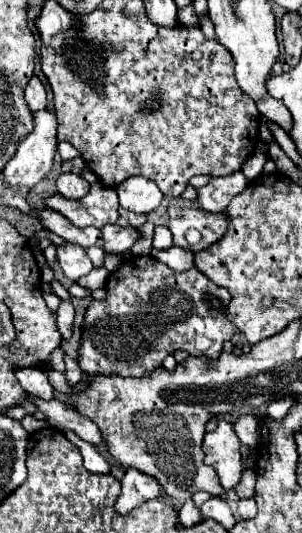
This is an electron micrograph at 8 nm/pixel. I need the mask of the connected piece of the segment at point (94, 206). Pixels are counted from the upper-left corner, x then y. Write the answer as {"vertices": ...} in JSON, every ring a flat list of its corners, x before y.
{"vertices":[[96,182,92,184,88,196,84,196,82,200,68,200,62,194,48,194,48,196,42,196,38,206,60,212,74,226,78,226,78,214,80,214,80,222,86,222,80,226,104,228,106,224,116,224,120,204,114,188]]}

